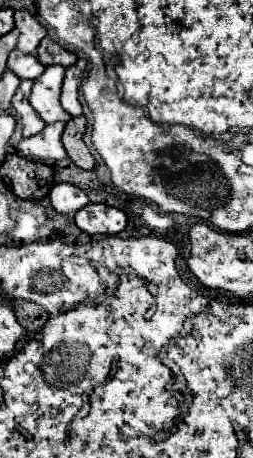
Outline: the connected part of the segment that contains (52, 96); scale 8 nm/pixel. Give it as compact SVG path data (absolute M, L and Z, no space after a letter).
M49 65L45 73L37 77L33 83L29 103L45 123L55 123L55 121L67 123L71 119L71 115L59 103L63 77L65 77L65 69L61 65Z

